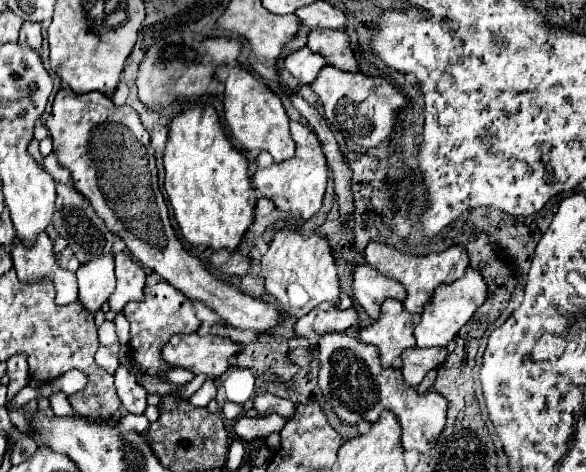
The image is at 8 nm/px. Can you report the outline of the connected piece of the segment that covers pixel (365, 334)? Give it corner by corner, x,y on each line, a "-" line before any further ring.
385,300
381,304
381,316
361,328
357,338
379,350
381,364
401,368
401,352
415,346
413,328
417,322
419,316
405,312
399,300

